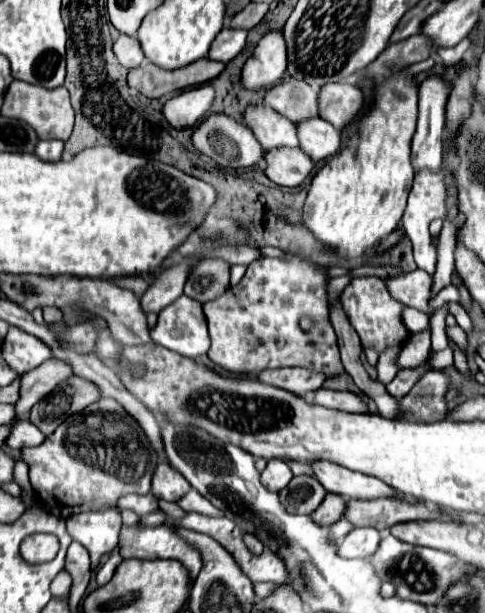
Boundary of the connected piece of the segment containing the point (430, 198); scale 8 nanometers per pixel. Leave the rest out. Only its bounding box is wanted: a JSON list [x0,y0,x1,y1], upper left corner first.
[401,168,447,276]

